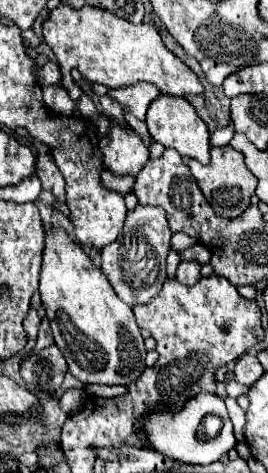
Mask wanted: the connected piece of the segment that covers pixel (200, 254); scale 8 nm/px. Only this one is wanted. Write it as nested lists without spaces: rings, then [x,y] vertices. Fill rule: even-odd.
[[[192,246],[192,248],[188,248],[188,250],[182,252],[182,258],[184,260],[198,260],[200,264],[208,264],[210,262],[210,256],[212,254],[204,246]]]

